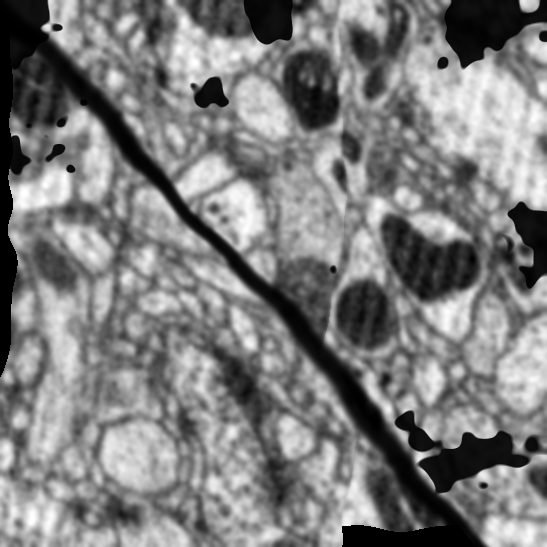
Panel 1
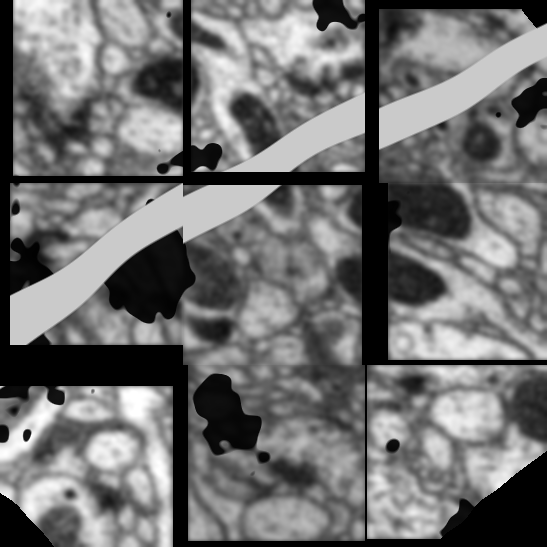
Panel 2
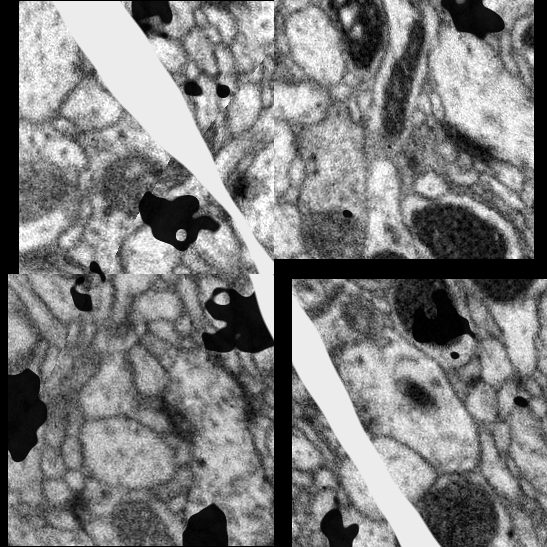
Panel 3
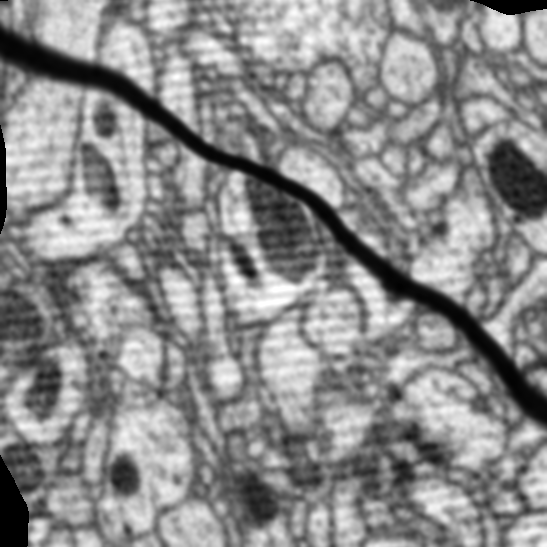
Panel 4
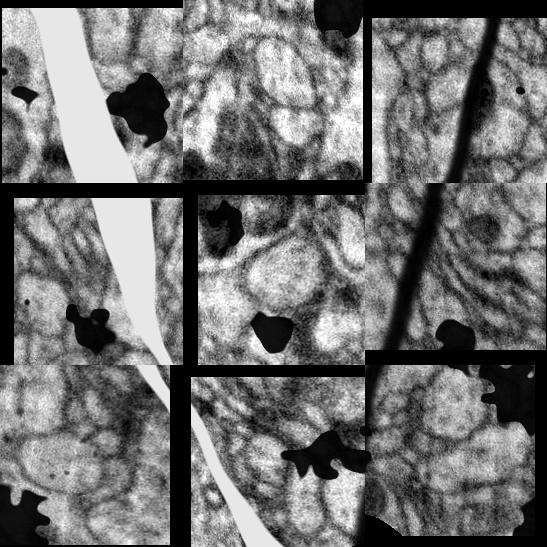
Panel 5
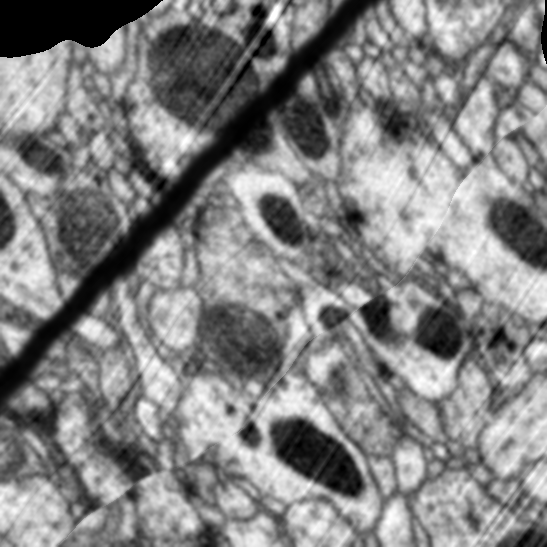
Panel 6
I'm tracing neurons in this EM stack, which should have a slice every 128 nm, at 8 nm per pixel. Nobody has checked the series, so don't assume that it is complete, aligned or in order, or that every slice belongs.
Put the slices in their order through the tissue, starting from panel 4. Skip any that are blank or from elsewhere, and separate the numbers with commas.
4, 5, 2, 3, 1, 6

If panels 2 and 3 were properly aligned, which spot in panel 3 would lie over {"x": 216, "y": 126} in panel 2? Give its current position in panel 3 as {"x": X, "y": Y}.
{"x": 367, "y": 93}

